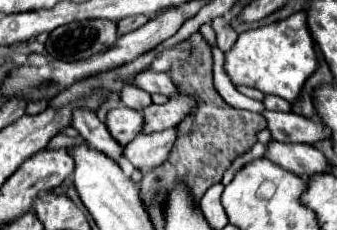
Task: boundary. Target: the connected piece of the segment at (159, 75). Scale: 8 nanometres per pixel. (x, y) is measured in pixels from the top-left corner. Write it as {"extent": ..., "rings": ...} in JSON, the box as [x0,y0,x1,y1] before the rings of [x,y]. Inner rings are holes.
{"extent":[131,70,177,96],"rings":[[[145,70],[145,72],[139,72],[133,80],[131,80],[131,86],[135,88],[141,88],[149,94],[153,92],[159,92],[159,94],[165,94],[165,96],[175,96],[177,94],[177,88],[175,84],[171,82],[171,78],[163,72],[151,72],[151,70]]]}

